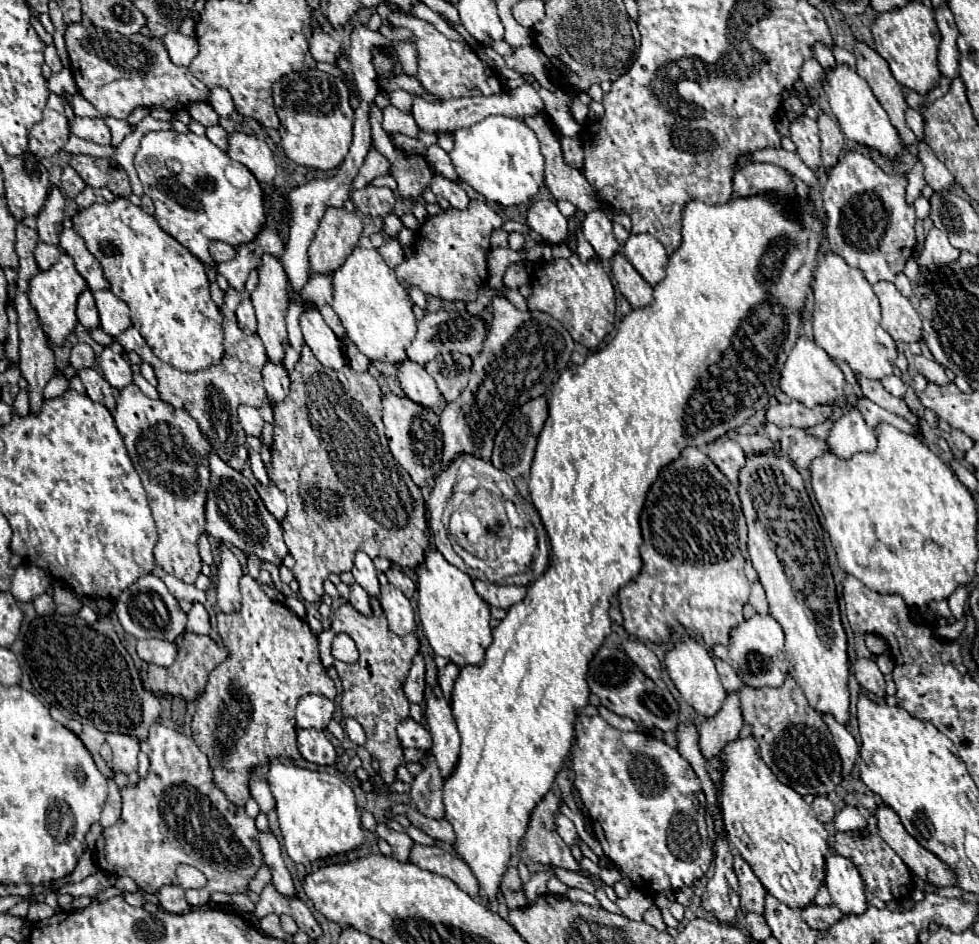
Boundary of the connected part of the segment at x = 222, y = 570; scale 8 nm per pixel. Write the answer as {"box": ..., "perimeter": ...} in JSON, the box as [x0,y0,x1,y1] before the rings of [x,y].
{"box":[217,543,243,613],"perimeter":[[[223,543],[219,545],[219,569],[217,569],[217,603],[221,611],[233,613],[241,605],[239,595],[239,577],[243,575],[243,569],[237,561],[237,557],[227,549]]]}

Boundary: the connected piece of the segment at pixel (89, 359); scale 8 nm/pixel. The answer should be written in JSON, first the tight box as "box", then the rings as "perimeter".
{"box":[71,343,95,369],"perimeter":[[[79,343],[71,349],[71,365],[75,369],[83,369],[83,367],[95,367],[95,353],[91,349],[91,345],[87,343]]]}

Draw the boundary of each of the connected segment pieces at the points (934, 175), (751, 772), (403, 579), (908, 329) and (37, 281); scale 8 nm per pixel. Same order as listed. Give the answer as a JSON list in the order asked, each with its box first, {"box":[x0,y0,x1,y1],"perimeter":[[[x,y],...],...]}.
[{"box":[919,143,961,191],"perimeter":[[[919,143],[919,159],[925,163],[925,181],[931,185],[935,191],[943,191],[949,187],[961,187],[953,175],[947,171],[947,167],[933,155],[927,143]]]},{"box":[719,737,829,907],"perimeter":[[[753,737],[725,743],[719,791],[721,813],[729,843],[751,865],[763,887],[789,907],[813,903],[817,887],[825,877],[825,856],[829,853],[829,833],[817,821],[811,805],[797,791],[779,783],[757,751]]]},{"box":[387,567,415,597],"perimeter":[[[391,567],[387,573],[387,579],[389,579],[389,583],[391,585],[395,585],[397,589],[401,589],[403,591],[403,595],[405,597],[413,597],[413,593],[415,593],[415,583],[401,571],[401,569],[397,569],[397,567]]]},{"box":[873,281,921,343],"perimeter":[[[879,281],[873,285],[881,303],[881,327],[901,343],[921,341],[921,317],[909,299],[905,299],[893,283]]]},{"box":[29,253,87,347],"perimeter":[[[61,253],[61,259],[57,265],[53,265],[47,271],[39,271],[31,279],[31,289],[29,289],[29,303],[33,311],[39,317],[39,323],[45,331],[45,337],[53,347],[61,347],[65,343],[65,337],[75,329],[77,317],[75,317],[75,307],[77,307],[77,297],[87,289],[85,279],[77,273],[73,259],[65,253]]]}]

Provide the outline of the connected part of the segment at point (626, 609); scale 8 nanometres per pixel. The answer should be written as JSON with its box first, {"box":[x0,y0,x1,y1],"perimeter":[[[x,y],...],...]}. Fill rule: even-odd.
{"box":[617,447,751,647],"perimeter":[[[685,447],[681,457],[665,465],[657,481],[651,485],[641,513],[641,529],[643,569],[617,593],[625,619],[623,627],[627,633],[641,641],[647,639],[653,643],[663,643],[667,641],[671,627],[683,627],[707,647],[713,647],[715,643],[727,645],[729,631],[743,621],[743,605],[749,599],[751,585],[743,573],[747,527],[735,487],[701,449]]]}

